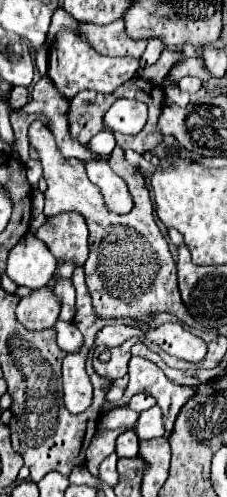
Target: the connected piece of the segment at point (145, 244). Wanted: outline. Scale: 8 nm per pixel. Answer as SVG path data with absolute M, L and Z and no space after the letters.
M41 121L31 123L29 145L33 145L33 149L37 151L43 165L43 179L49 185L45 191L45 215L77 211L85 217L85 223L89 227L89 259L85 263L85 275L97 315L105 319L117 319L149 317L153 311L169 311L173 315L179 315L183 323L195 323L195 319L187 315L187 307L181 301L175 261L169 253L167 241L163 239L155 223L153 203L149 199L145 179L135 167L127 163L125 151L115 147L111 157L107 159L111 169L125 179L133 197L133 209L127 215L117 215L105 207L99 189L87 179L83 163L79 159L63 157L57 149L53 133Z

